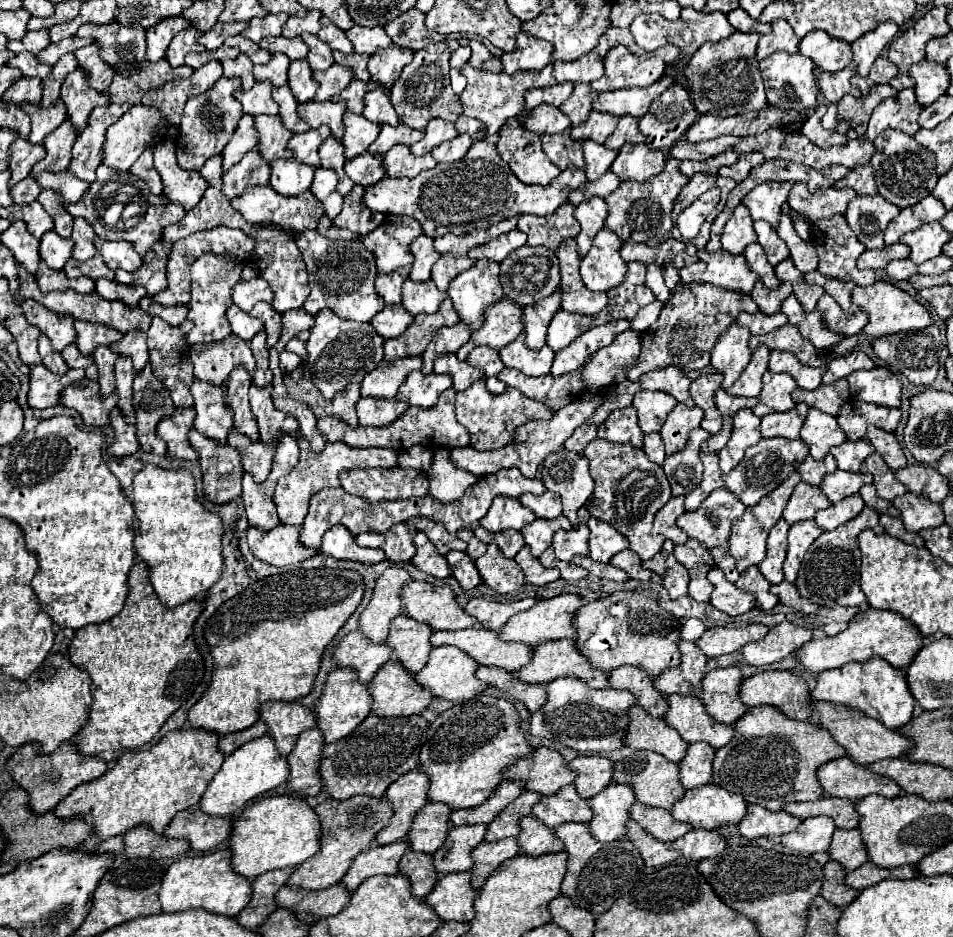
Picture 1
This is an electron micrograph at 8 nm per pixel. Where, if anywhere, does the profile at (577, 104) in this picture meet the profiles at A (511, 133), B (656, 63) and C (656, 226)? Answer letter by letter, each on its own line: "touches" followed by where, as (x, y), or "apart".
A: apart
B: touches (592, 89)
C: apart

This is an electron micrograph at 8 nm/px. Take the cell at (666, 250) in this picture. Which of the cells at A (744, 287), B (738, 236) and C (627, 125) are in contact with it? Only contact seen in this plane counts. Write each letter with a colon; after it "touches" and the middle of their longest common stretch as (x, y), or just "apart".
A: touches (694, 261)
B: apart
C: apart

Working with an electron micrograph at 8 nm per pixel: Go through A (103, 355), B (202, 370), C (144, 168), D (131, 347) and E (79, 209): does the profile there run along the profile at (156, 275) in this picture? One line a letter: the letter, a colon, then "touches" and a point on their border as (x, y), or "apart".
A: apart
B: apart
C: apart
D: apart
E: touches (150, 247)

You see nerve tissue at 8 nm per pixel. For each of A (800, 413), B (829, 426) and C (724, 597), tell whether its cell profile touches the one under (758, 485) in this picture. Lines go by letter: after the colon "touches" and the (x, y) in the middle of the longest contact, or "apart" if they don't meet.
A: touches (781, 437)
B: touches (805, 445)
C: apart

